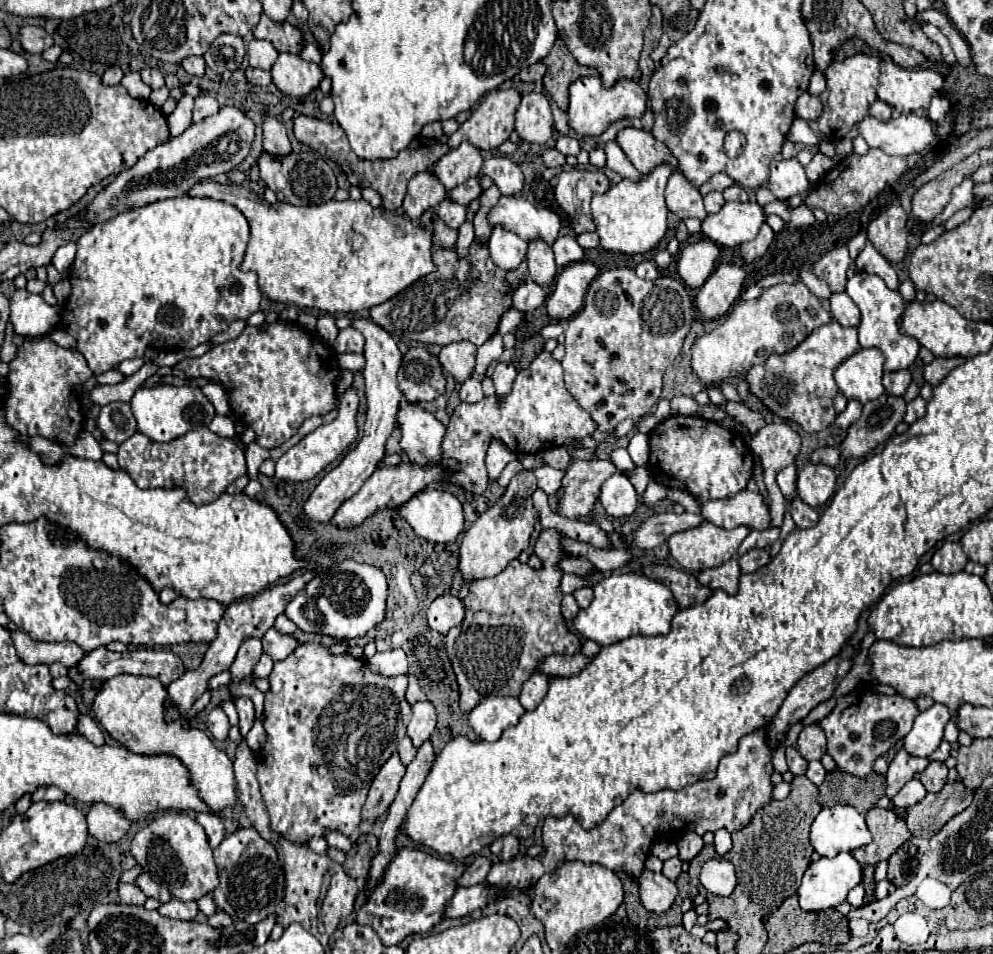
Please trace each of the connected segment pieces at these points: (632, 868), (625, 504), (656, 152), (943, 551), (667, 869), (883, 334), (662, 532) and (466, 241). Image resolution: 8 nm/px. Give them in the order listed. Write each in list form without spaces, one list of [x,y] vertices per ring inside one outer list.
[[[766,721],[764,727],[744,735],[740,739],[740,745],[734,753],[728,753],[720,759],[718,773],[712,781],[698,781],[694,785],[686,785],[680,791],[664,789],[656,793],[644,793],[642,789],[636,789],[630,793],[630,797],[618,805],[612,815],[608,815],[598,827],[582,829],[580,823],[566,815],[562,819],[558,817],[546,817],[542,825],[542,847],[544,851],[538,857],[522,857],[512,861],[498,861],[490,869],[488,883],[498,887],[522,887],[526,889],[526,895],[532,895],[532,887],[538,883],[538,879],[544,873],[552,873],[556,867],[560,867],[564,861],[582,861],[582,863],[604,863],[612,871],[622,871],[636,881],[642,875],[644,861],[650,855],[650,849],[662,841],[662,839],[674,839],[674,835],[680,835],[680,831],[694,831],[700,837],[710,831],[716,833],[718,829],[726,831],[738,831],[746,827],[754,813],[772,803],[772,789],[774,783],[770,775],[774,773],[772,767],[772,755],[770,763],[754,763],[750,755],[746,755],[746,747],[770,747],[768,745],[768,725],[772,721]]]
[[[612,475],[602,485],[600,503],[610,517],[628,517],[636,511],[638,493],[626,475]]]
[[[626,127],[618,133],[616,143],[622,147],[622,151],[632,161],[632,165],[644,175],[648,175],[654,167],[662,163],[670,165],[672,171],[680,171],[676,157],[668,151],[664,143],[656,141],[648,131]]]
[[[946,541],[932,557],[932,567],[940,573],[960,573],[968,563],[962,545],[956,541]]]
[[[672,857],[672,859],[666,859],[664,861],[664,869],[662,873],[670,879],[670,881],[676,881],[676,877],[682,873],[682,861],[678,857]]]
[[[858,273],[852,279],[848,279],[846,293],[852,297],[852,301],[858,305],[862,313],[862,321],[858,327],[858,339],[862,348],[876,347],[884,355],[884,371],[898,371],[908,369],[916,355],[918,355],[918,341],[910,335],[904,335],[900,331],[900,319],[904,315],[904,299],[898,291],[888,289],[886,283],[878,275],[870,273]]]
[[[660,513],[642,523],[642,527],[634,533],[634,545],[640,549],[654,549],[664,543],[670,535],[678,531],[686,531],[702,525],[706,519],[702,515],[684,513]]]
[[[466,221],[458,229],[458,241],[456,241],[456,247],[454,247],[454,251],[458,253],[458,259],[464,259],[468,255],[468,249],[470,249],[472,241],[474,241],[474,227],[472,227],[472,223]]]

